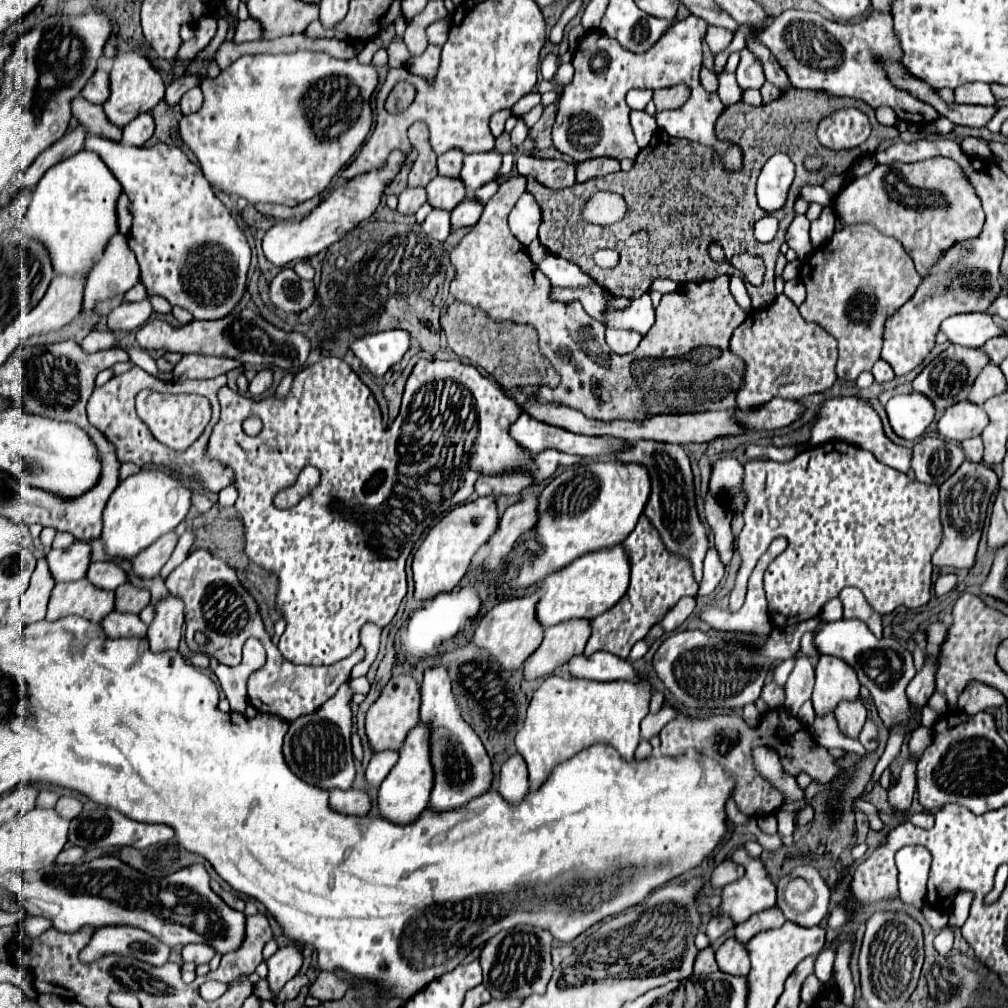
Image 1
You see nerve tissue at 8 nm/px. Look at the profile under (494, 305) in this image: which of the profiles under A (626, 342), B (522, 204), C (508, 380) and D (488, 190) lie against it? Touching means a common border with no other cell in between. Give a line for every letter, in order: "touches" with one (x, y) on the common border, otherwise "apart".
A: touches (617, 352)
B: touches (508, 224)
C: touches (520, 324)
D: touches (492, 195)

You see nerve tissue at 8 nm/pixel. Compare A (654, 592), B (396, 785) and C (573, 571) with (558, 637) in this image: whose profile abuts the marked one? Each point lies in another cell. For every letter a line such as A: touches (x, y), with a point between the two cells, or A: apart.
A: touches (588, 637)
B: apart
C: touches (566, 620)

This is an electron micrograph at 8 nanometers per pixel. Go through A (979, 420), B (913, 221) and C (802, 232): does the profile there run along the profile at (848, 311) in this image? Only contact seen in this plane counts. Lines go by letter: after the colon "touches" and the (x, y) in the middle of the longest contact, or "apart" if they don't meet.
A: apart
B: touches (894, 238)
C: touches (810, 255)

